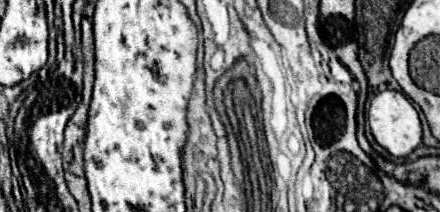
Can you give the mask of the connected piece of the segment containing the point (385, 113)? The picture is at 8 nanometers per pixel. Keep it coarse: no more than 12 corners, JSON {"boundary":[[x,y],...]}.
{"boundary":[[402,92],[370,104],[374,140],[396,158],[422,142],[420,116]]}

